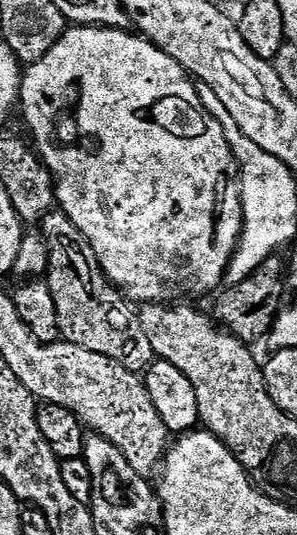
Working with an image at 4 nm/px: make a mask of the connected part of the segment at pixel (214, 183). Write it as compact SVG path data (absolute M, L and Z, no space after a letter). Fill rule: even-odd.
M69 26L58 45L54 45L54 49L46 53L46 57L27 64L20 80L19 102L22 107L24 103L24 117L32 130L35 150L52 174L52 180L56 182L56 203L59 210L68 215L70 221L74 221L77 229L86 236L111 283L115 283L129 299L140 305L180 301L185 297L192 297L188 295L204 295L212 290L215 292L224 283L232 254L235 253L240 235L244 231L240 165L236 162L236 154L232 152L226 127L212 116L212 111L204 104L199 90L201 88L193 82L184 67L174 61L174 57L158 49L143 35L119 27Z

